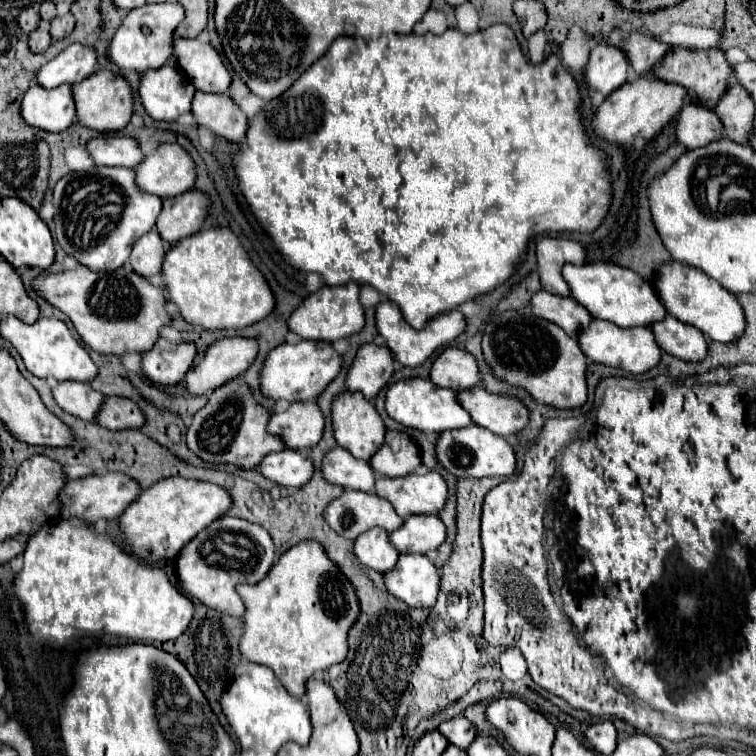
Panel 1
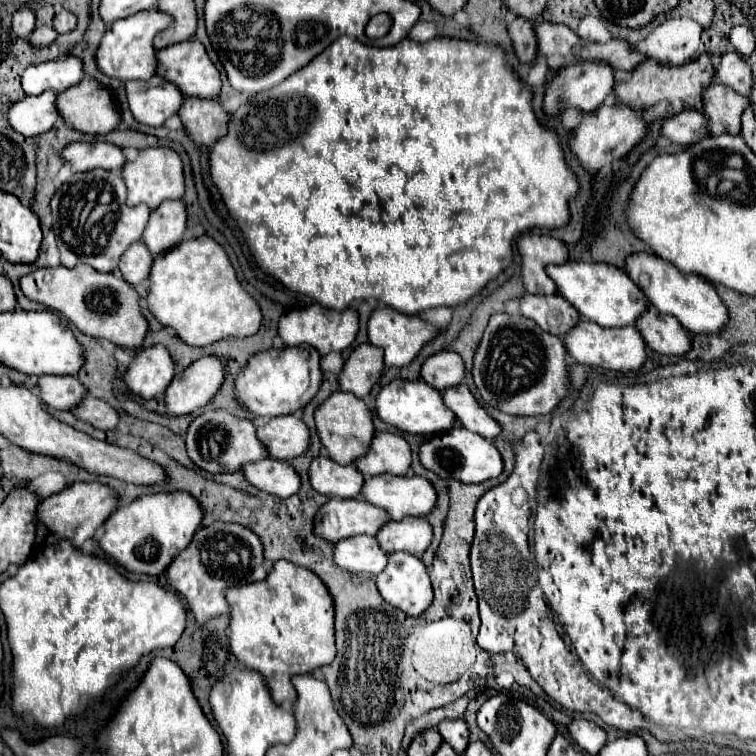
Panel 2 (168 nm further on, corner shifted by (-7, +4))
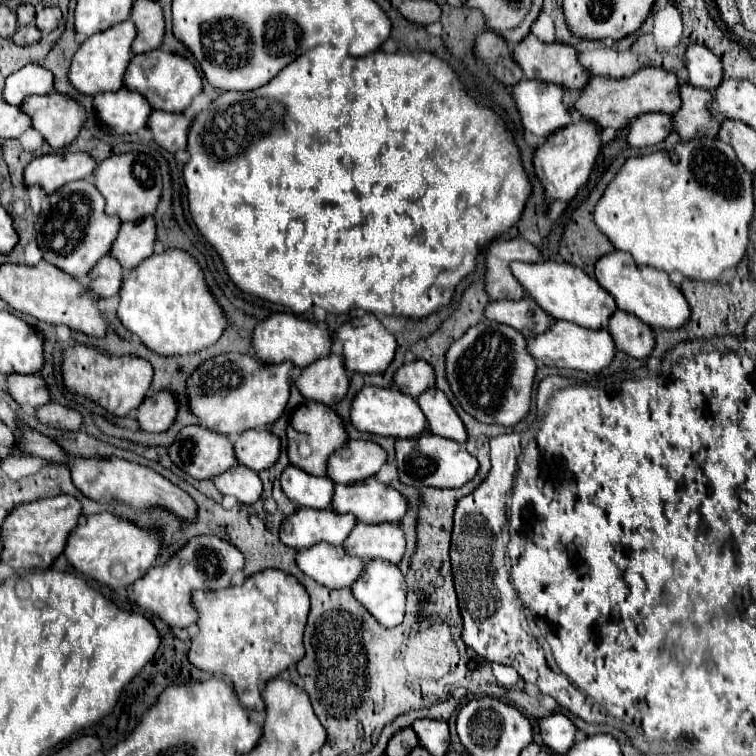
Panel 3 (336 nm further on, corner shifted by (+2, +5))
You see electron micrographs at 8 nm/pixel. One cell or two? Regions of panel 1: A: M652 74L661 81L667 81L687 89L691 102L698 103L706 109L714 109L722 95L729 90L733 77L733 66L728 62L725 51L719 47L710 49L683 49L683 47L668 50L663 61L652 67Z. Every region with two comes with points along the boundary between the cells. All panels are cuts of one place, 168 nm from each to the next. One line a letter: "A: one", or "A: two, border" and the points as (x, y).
A: one

